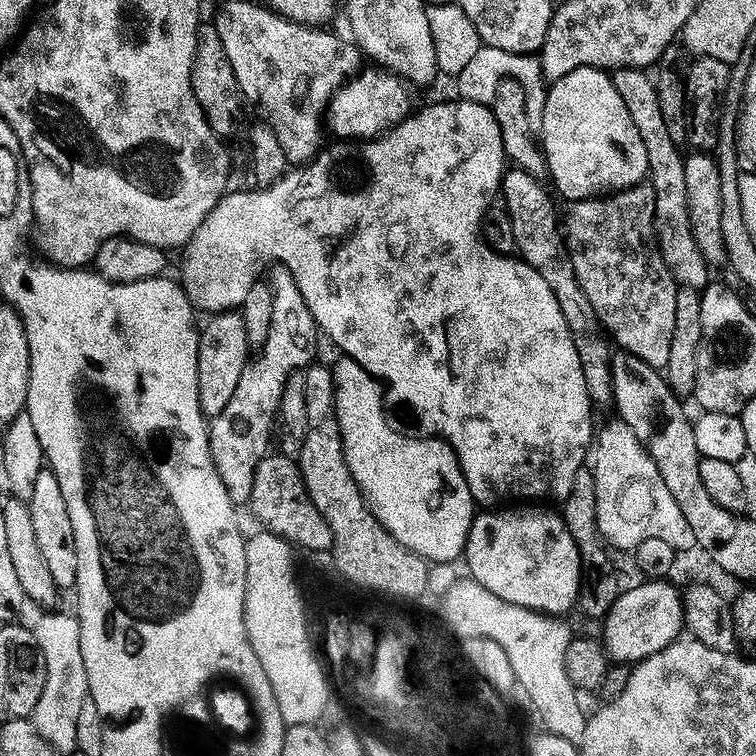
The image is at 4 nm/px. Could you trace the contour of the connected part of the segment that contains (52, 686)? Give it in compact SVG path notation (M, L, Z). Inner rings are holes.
M76 622L71 623L42 624L31 627L30 630L36 648L45 655L46 660L45 689L30 719L44 740L60 754L77 751L78 716L84 700L89 697L86 666L82 660L80 645L80 625Z

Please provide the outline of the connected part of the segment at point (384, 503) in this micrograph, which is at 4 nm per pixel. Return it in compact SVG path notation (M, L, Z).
M341 355L339 359L337 364L331 365L331 396L336 403L346 466L353 475L354 482L360 487L365 502L372 508L373 514L386 531L402 546L417 552L429 562L437 560L438 563L444 564L447 560L459 561L463 557L464 543L472 525L474 501L460 469L456 451L447 440L439 436L411 436L408 432L399 432L384 413L385 389L379 383L348 384L348 378L366 378L367 371L350 356Z

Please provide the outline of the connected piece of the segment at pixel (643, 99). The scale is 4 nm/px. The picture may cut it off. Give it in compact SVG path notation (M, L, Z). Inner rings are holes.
M622 68L613 71L611 79L633 116L642 142L645 143L646 159L649 162L647 183L651 184L658 194L664 192L683 194L686 190L686 157L680 153L683 151L674 142L674 138L670 138L670 130L666 130L666 118L662 118L662 110L658 106L658 94L656 88L650 86L648 72L644 68Z

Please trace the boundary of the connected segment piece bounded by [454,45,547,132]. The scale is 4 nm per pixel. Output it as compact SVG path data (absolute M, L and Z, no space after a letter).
M483 45L455 77L454 84L459 94L466 99L463 101L476 106L490 106L497 101L498 90L505 78L512 78L522 86L522 102L526 106L526 116L530 120L531 128L535 132L541 131L547 89L537 55L514 53Z

